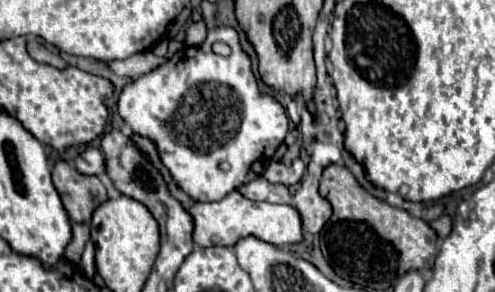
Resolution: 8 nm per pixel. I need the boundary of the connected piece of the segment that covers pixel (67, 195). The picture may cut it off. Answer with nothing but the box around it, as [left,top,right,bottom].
[51,159,107,223]

